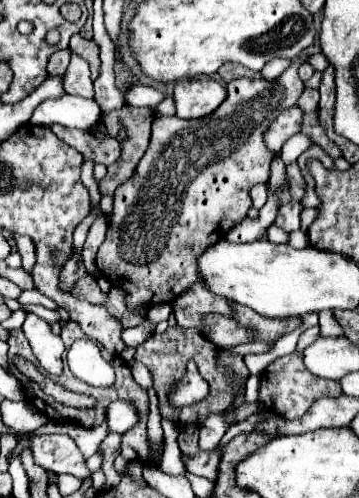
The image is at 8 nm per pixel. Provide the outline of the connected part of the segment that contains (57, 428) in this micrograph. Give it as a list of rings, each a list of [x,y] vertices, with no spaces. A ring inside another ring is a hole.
[[[106,419],[102,425],[95,428],[85,429],[80,425],[75,425],[69,421],[48,421],[45,425],[34,431],[35,434],[67,434],[70,436],[82,452],[84,459],[88,459],[97,450],[101,442],[108,435],[108,426]]]

